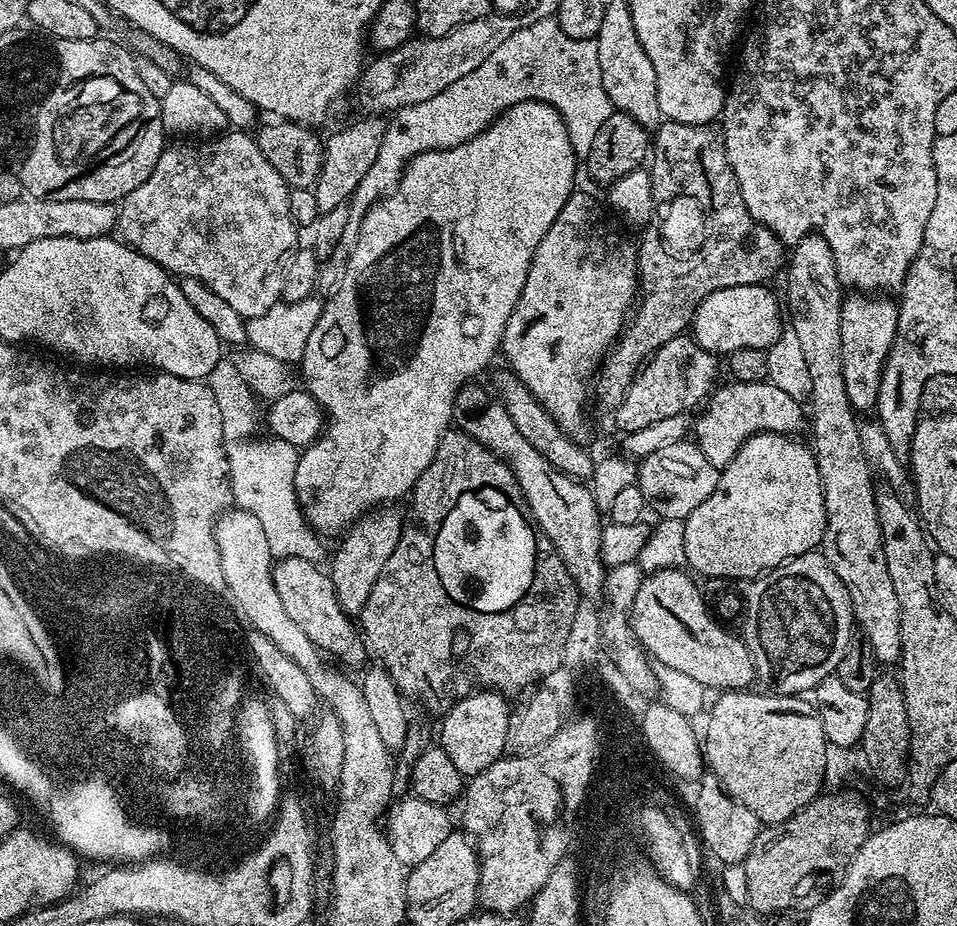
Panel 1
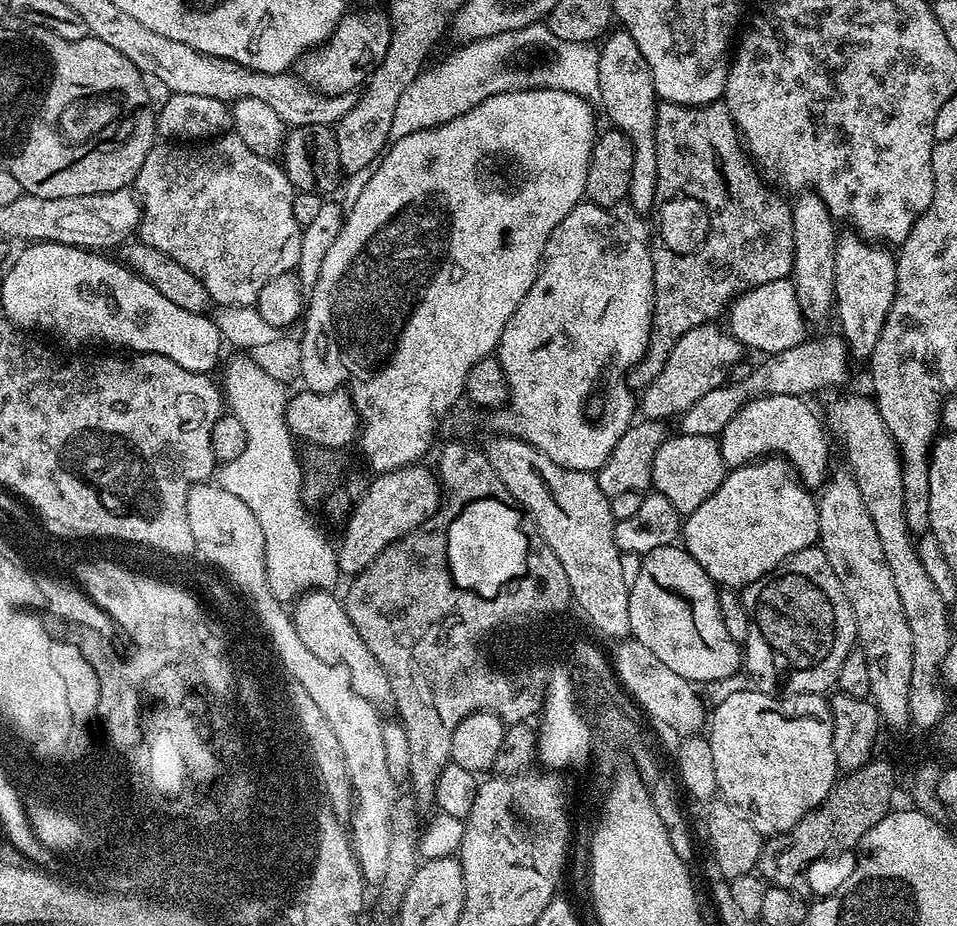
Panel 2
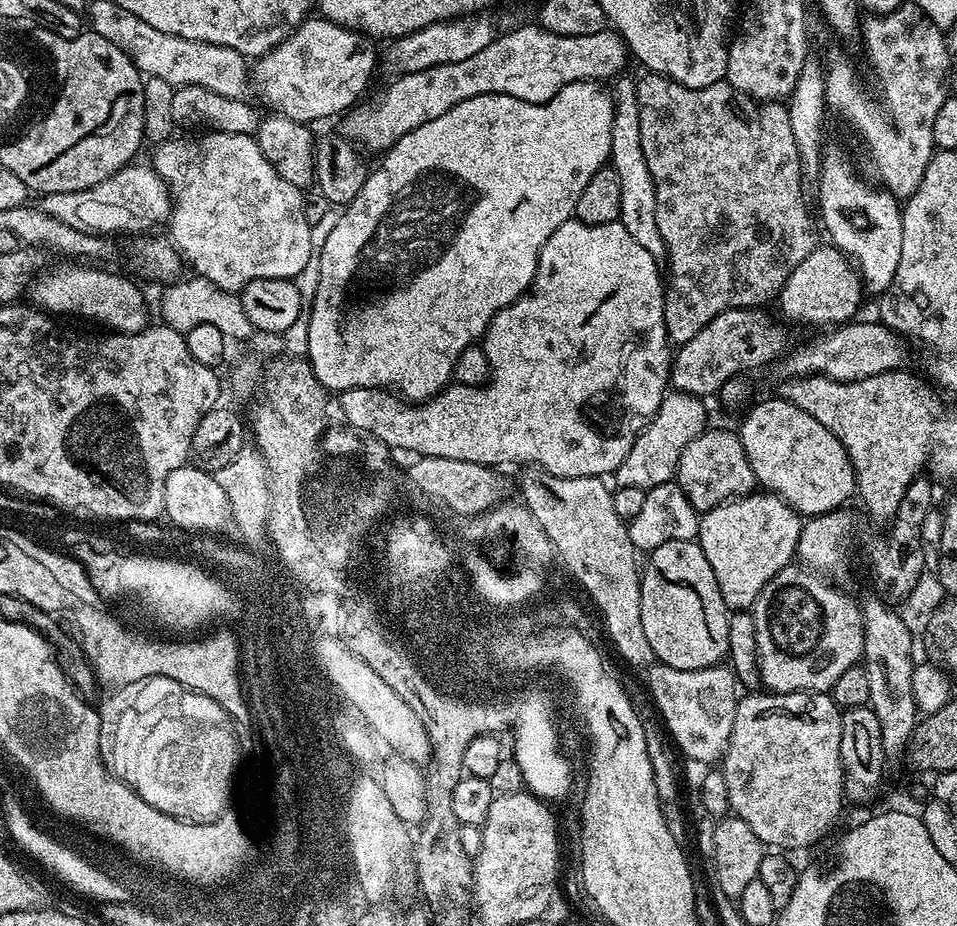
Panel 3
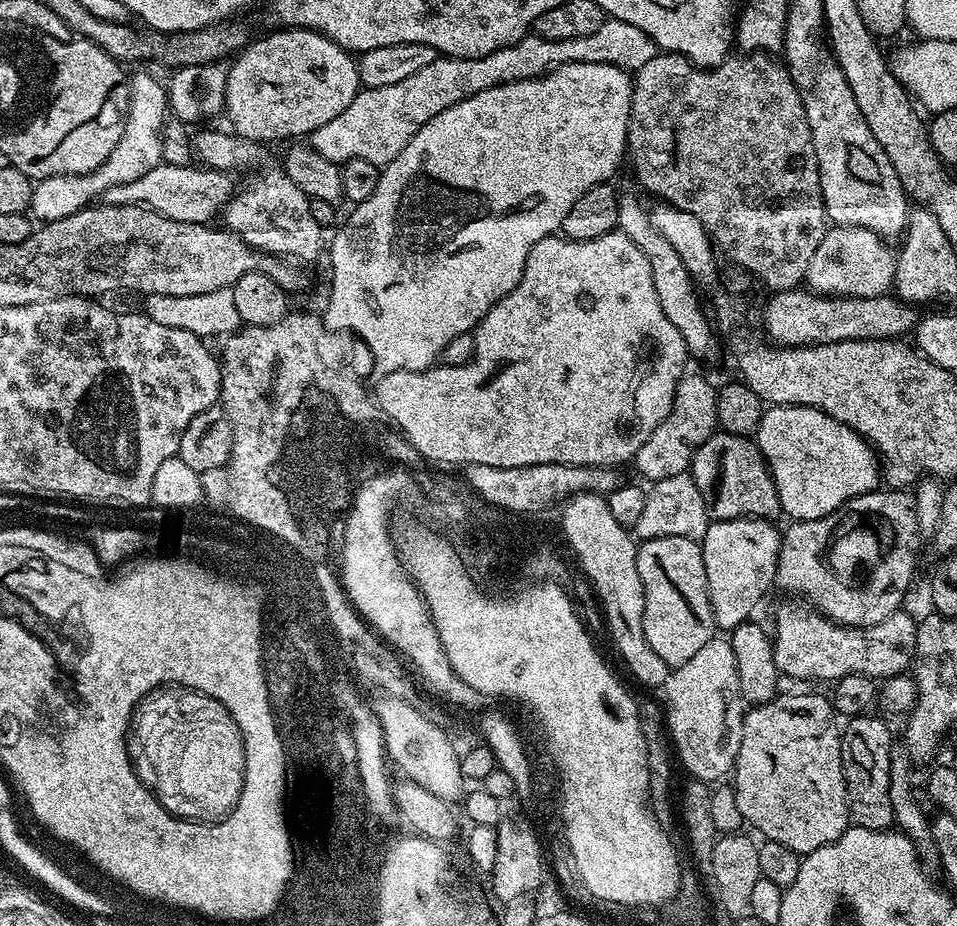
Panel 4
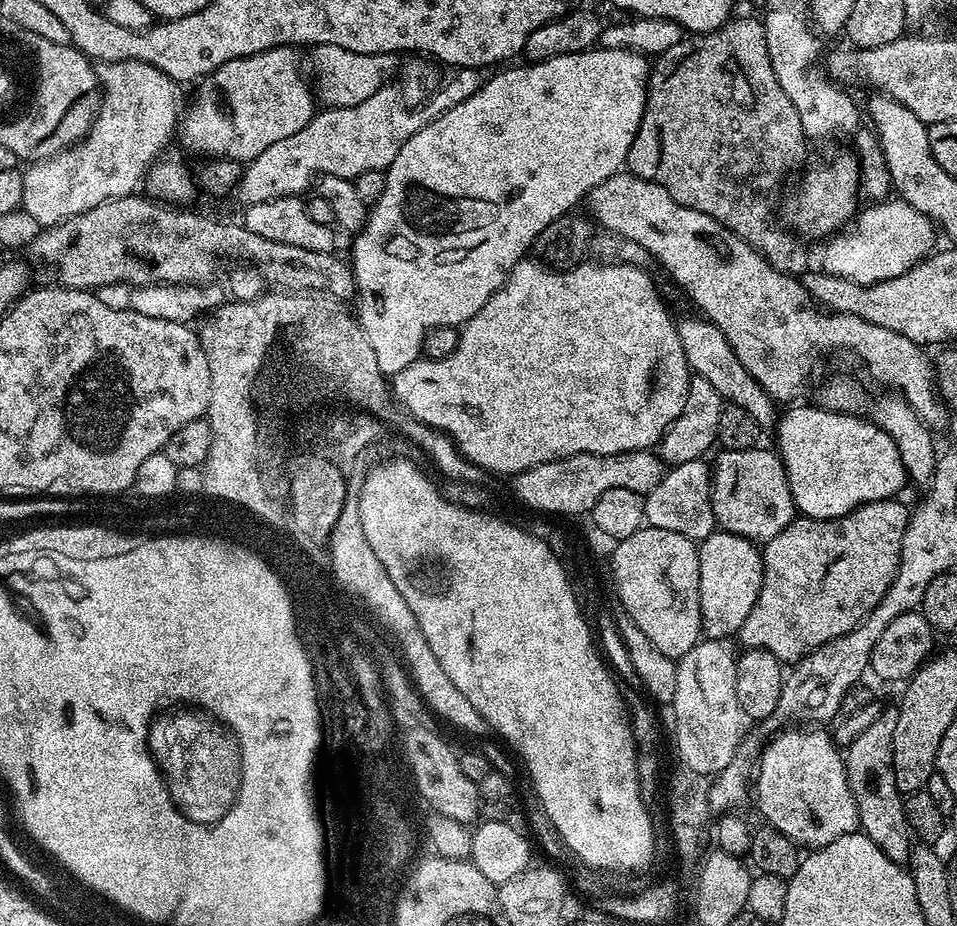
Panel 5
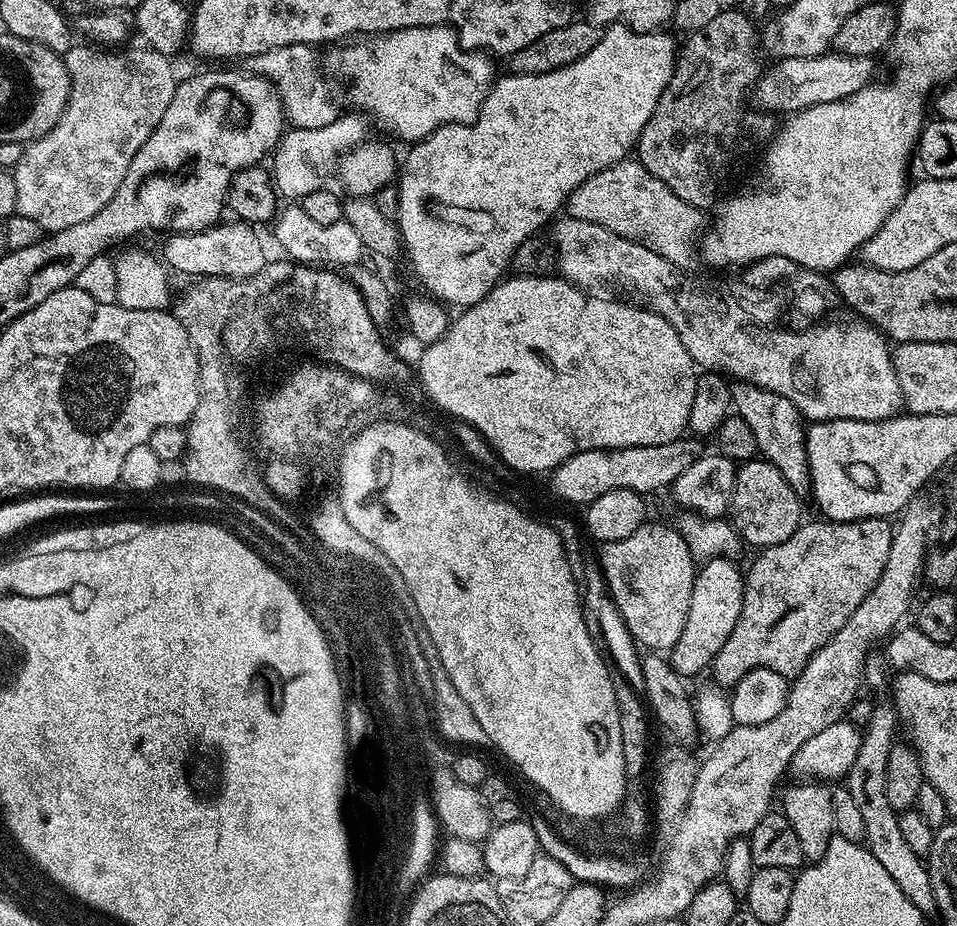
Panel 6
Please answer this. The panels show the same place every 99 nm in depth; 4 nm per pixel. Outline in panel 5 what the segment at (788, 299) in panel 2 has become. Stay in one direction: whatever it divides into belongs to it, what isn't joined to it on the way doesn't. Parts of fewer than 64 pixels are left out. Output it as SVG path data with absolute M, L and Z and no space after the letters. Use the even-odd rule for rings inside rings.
M885 198L868 207L872 208L865 212L863 209L846 230L833 235L823 245L823 271L855 284L877 284L898 278L898 274L906 274L906 270L933 251L934 225L927 216L914 210L914 206L899 198Z

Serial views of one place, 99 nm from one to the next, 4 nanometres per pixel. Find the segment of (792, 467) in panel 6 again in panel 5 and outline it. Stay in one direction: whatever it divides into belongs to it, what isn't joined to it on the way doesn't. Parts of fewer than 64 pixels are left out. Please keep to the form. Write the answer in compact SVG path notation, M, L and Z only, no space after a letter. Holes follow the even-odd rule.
M681 319L676 325L689 369L695 375L706 378L706 382L710 382L710 386L718 390L724 401L734 406L742 406L746 414L750 414L750 418L754 418L754 422L758 422L762 430L775 429L778 423L777 401L773 400L770 394L766 394L766 390L758 386L750 370L746 370L746 366L738 362L738 354L734 354L734 350L730 350L730 342L726 342L726 334L722 334L722 330L718 330L718 326L714 326L711 320L699 319L684 321Z

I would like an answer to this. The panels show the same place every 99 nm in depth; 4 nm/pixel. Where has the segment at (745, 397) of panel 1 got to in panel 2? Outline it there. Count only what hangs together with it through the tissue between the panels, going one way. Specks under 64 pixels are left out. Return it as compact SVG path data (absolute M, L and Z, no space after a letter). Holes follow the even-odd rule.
M767 396L742 406L740 413L730 418L730 426L726 426L726 430L718 437L724 463L729 466L743 466L761 458L783 458L805 488L823 489L830 476L829 437L821 421L820 424L816 421L815 414L804 403L799 396Z

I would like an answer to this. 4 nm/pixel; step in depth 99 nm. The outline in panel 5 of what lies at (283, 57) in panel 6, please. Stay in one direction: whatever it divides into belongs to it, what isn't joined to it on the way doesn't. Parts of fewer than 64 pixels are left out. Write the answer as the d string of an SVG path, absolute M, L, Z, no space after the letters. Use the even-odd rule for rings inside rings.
M333 44L315 45L312 56L312 76L314 95L324 108L345 108L366 102L370 94L389 83L392 75L397 75L402 60L395 52L386 54L354 54L354 50L342 50Z

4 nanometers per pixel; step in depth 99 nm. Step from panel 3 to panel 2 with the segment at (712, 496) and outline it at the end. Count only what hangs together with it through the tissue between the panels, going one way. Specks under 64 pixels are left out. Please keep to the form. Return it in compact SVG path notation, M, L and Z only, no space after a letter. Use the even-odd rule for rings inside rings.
M669 435L658 448L652 463L652 488L670 498L670 506L681 514L698 510L728 475L729 465L724 463L719 443L710 436Z

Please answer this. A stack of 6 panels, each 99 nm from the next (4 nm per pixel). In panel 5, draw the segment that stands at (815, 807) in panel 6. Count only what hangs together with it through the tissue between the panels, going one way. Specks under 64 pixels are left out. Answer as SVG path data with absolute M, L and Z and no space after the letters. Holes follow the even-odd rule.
M808 726L805 732L784 732L781 736L776 736L764 748L760 760L758 756L758 767L754 772L754 804L756 800L756 808L764 815L763 823L769 828L777 828L782 834L786 834L786 838L790 838L801 849L815 850L824 848L830 842L834 842L834 838L842 838L846 834L857 831L860 827L860 819L858 818L858 810L856 803L852 797L852 791L848 785L848 775L844 772L844 758L838 745L828 732L824 733L820 726Z

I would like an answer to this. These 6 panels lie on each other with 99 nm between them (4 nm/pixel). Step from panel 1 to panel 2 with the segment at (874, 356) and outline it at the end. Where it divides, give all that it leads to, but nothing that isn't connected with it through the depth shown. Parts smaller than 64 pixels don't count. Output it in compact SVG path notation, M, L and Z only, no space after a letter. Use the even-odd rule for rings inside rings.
M859 234L853 236L841 235L836 241L836 253L834 254L834 278L836 279L836 298L834 301L834 313L840 319L839 331L842 339L847 344L853 357L867 361L871 357L874 346L882 334L882 326L886 322L886 314L894 302L896 293L896 256L888 253L887 247L876 242L869 242Z

